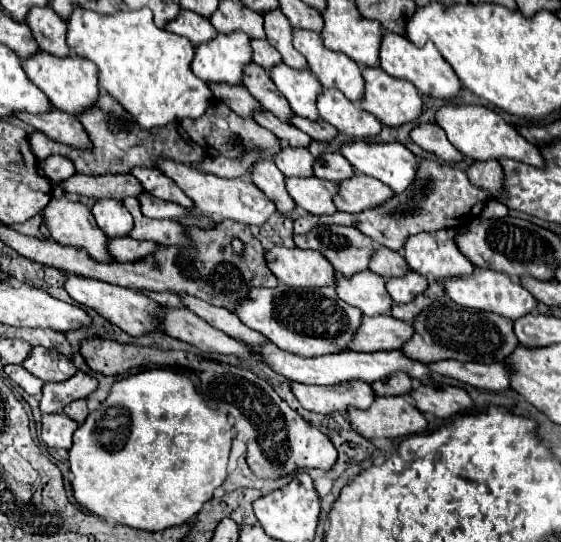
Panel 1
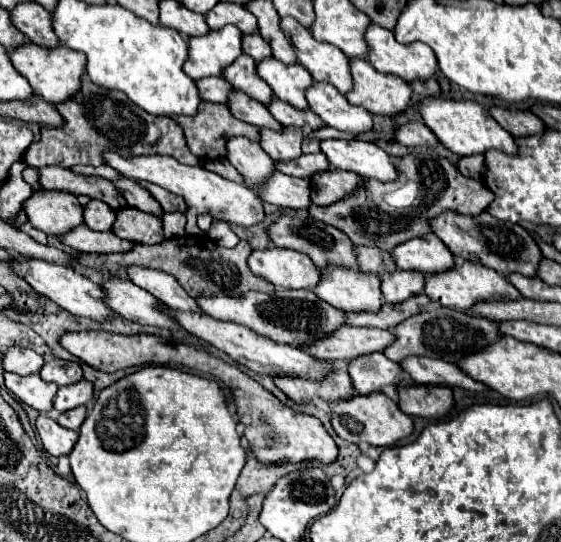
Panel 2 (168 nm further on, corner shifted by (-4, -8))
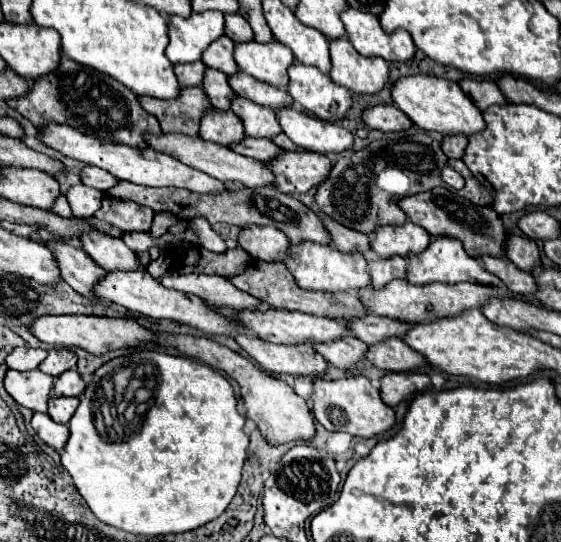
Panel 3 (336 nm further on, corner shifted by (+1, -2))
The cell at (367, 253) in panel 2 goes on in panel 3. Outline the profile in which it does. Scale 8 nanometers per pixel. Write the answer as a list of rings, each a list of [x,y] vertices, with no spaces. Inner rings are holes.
[[[324,218],[324,226],[328,228],[328,232],[334,240],[334,246],[340,252],[344,252],[344,254],[354,254],[354,252],[366,254],[366,252],[370,252],[370,238],[366,234],[350,230],[350,228],[334,222],[332,218]]]

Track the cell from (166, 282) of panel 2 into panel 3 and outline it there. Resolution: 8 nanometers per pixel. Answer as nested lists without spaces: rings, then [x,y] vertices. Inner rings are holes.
[[[94,230],[82,234],[82,242],[88,256],[104,270],[146,270],[138,256],[122,242],[122,238],[112,238]]]

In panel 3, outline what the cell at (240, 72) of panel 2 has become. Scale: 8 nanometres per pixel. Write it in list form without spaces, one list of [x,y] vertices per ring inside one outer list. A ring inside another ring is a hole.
[[[228,36],[218,38],[216,42],[212,42],[208,46],[204,50],[204,54],[202,54],[202,62],[208,68],[214,68],[214,70],[224,72],[226,76],[238,74],[238,66],[234,62],[234,42]]]

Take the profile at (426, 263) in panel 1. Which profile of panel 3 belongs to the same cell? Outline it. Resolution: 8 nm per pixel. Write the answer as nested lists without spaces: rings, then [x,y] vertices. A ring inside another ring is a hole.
[[[406,222],[404,226],[382,226],[370,238],[370,246],[380,258],[420,254],[428,242],[430,234],[412,222]]]

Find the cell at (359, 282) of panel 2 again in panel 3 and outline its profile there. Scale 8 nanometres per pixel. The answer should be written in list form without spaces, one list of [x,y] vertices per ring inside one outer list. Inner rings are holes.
[[[302,242],[300,246],[292,246],[286,266],[296,278],[296,284],[304,290],[320,290],[336,294],[348,290],[362,290],[370,284],[366,258],[362,254],[342,254],[334,246],[322,246],[314,242]]]

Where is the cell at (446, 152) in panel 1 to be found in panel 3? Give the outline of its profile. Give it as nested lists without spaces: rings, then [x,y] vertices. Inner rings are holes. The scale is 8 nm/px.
[[[380,104],[380,106],[368,108],[362,118],[366,126],[370,126],[372,130],[382,130],[382,132],[402,132],[414,126],[412,120],[394,104]]]

